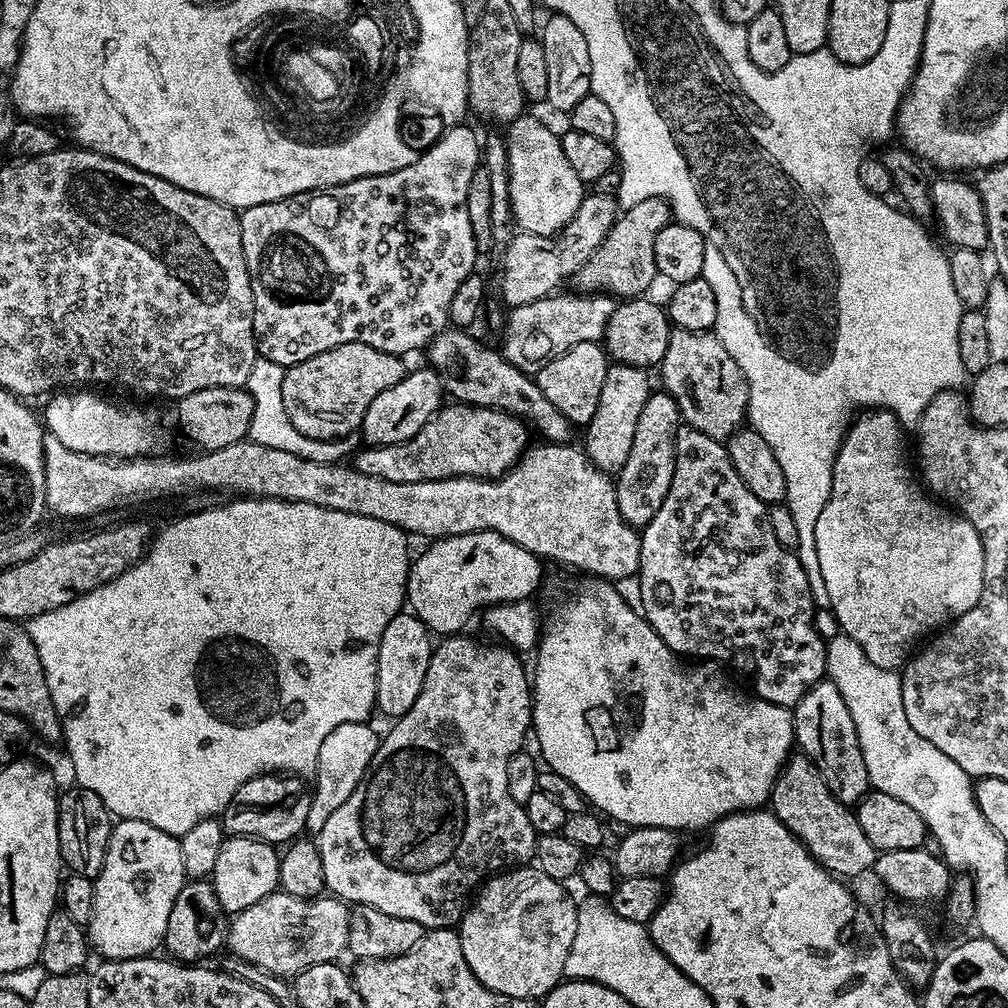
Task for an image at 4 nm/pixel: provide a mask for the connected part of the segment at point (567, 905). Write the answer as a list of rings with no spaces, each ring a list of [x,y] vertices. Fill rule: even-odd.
[[[517,866],[501,871],[483,888],[484,893],[480,897],[477,895],[460,917],[458,931],[462,954],[466,954],[466,962],[482,986],[510,998],[539,1001],[565,979],[566,954],[570,954],[570,946],[574,946],[574,930],[578,930],[577,901],[568,897],[564,889],[567,887],[561,881],[550,878],[535,866]]]

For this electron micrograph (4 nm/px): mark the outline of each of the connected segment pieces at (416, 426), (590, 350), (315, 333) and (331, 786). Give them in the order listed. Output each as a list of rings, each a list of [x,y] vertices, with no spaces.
[[[430,366],[423,367],[416,368],[413,372],[411,369],[404,375],[402,382],[398,382],[398,386],[390,386],[390,390],[382,390],[378,398],[370,402],[364,421],[359,426],[359,431],[364,432],[365,445],[406,442],[414,438],[414,434],[418,434],[418,430],[422,430],[422,426],[426,426],[426,422],[430,422],[440,411],[442,407],[440,399],[445,399],[446,396],[444,386],[440,382],[440,373],[435,372]]]
[[[578,342],[578,346],[570,346],[558,358],[546,362],[540,372],[535,373],[536,385],[566,414],[573,426],[587,426],[590,418],[594,418],[594,410],[598,410],[598,400],[602,398],[602,386],[606,382],[606,370],[610,357],[597,342]]]
[[[461,122],[445,128],[439,138],[427,145],[429,148],[425,152],[421,151],[416,160],[410,162],[410,166],[402,166],[402,170],[363,176],[345,184],[336,184],[332,188],[317,188],[315,192],[294,194],[278,202],[245,208],[239,213],[242,254],[246,258],[246,270],[250,274],[250,286],[256,303],[256,350],[261,357],[283,366],[291,366],[306,358],[314,358],[314,354],[322,354],[322,350],[330,350],[346,342],[362,342],[366,346],[374,346],[374,350],[404,358],[407,357],[407,352],[427,349],[432,339],[449,327],[450,302],[458,286],[462,286],[465,278],[473,275],[475,268],[472,267],[478,259],[474,230],[470,230],[470,214],[466,210],[466,193],[470,190],[470,178],[474,178],[476,169],[482,164],[482,140],[481,137],[476,137],[474,129],[467,128],[466,125],[467,123]]]
[[[367,721],[362,723],[343,723],[326,734],[326,738],[322,740],[322,745],[318,748],[318,760],[315,762],[316,769],[312,773],[314,782],[312,781],[311,806],[306,816],[306,830],[309,833],[320,833],[327,819],[330,818],[330,814],[334,814],[335,810],[338,810],[338,807],[342,806],[342,803],[350,798],[355,787],[358,786],[358,782],[362,780],[362,774],[365,773],[365,770],[367,770],[370,762],[373,760],[373,756],[377,753],[377,748],[381,741],[379,731],[376,732],[370,725],[371,723]]]

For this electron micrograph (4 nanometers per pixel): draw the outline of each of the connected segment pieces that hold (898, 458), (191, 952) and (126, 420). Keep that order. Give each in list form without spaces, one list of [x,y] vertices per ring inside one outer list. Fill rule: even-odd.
[[[864,410],[851,421],[848,431],[844,433],[844,440],[840,444],[834,462],[830,498],[826,502],[826,506],[820,508],[818,522],[814,526],[814,546],[818,546],[818,564],[820,566],[818,579],[824,583],[824,592],[828,595],[829,600],[827,603],[838,618],[841,633],[850,637],[854,642],[858,642],[858,646],[862,646],[862,650],[866,650],[866,658],[870,658],[870,662],[874,662],[874,666],[893,670],[903,669],[906,657],[913,651],[912,643],[915,640],[923,641],[933,630],[943,629],[962,614],[966,614],[966,610],[970,610],[980,601],[980,595],[984,589],[984,547],[980,541],[978,530],[974,530],[974,526],[965,516],[929,495],[925,485],[918,479],[913,465],[912,468],[908,465],[908,452],[904,449],[904,435],[906,432],[900,419],[892,412]]]
[[[211,879],[188,880],[178,890],[178,898],[174,898],[174,906],[170,909],[170,922],[166,922],[166,934],[162,944],[166,949],[167,955],[180,962],[204,962],[207,956],[212,956],[221,947],[225,947],[228,939],[228,926],[230,923],[229,913],[225,912],[224,907],[218,902],[216,890],[212,885]]]
[[[64,390],[53,395],[42,411],[47,431],[52,432],[54,438],[60,439],[62,446],[70,446],[70,450],[86,454],[121,458],[149,455],[153,451],[151,422],[142,413],[132,408],[119,408],[92,392],[95,391]]]

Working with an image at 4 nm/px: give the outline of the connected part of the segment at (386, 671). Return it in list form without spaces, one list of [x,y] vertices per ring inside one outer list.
[[[401,610],[394,618],[390,618],[390,626],[382,630],[382,642],[378,646],[376,659],[378,712],[399,718],[410,710],[410,706],[414,706],[414,702],[418,702],[418,694],[422,694],[422,686],[426,682],[426,670],[430,666],[433,647],[434,640],[428,627],[411,611]]]

